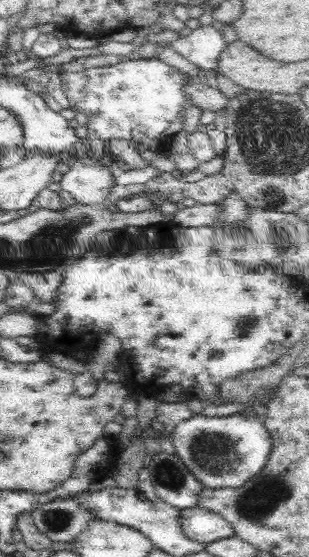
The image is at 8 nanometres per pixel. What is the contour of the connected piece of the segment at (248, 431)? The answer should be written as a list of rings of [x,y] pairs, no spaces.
[[[200,414],[182,421],[172,434],[166,436],[170,436],[177,457],[186,465],[188,471],[200,481],[200,485],[206,486],[210,491],[220,488],[237,488],[250,481],[252,477],[256,477],[268,463],[268,455],[272,447],[270,434],[264,423],[252,415],[249,417],[242,417],[239,414],[229,417],[205,417]]]

